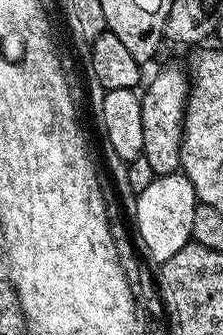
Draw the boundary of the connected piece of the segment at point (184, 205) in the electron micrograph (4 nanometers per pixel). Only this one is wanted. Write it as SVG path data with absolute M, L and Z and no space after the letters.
M179 171L152 179L150 185L137 194L136 199L137 215L134 218L134 224L140 235L139 242L142 245L144 243L154 262L164 263L191 242L194 209L198 205L194 187L183 172Z

